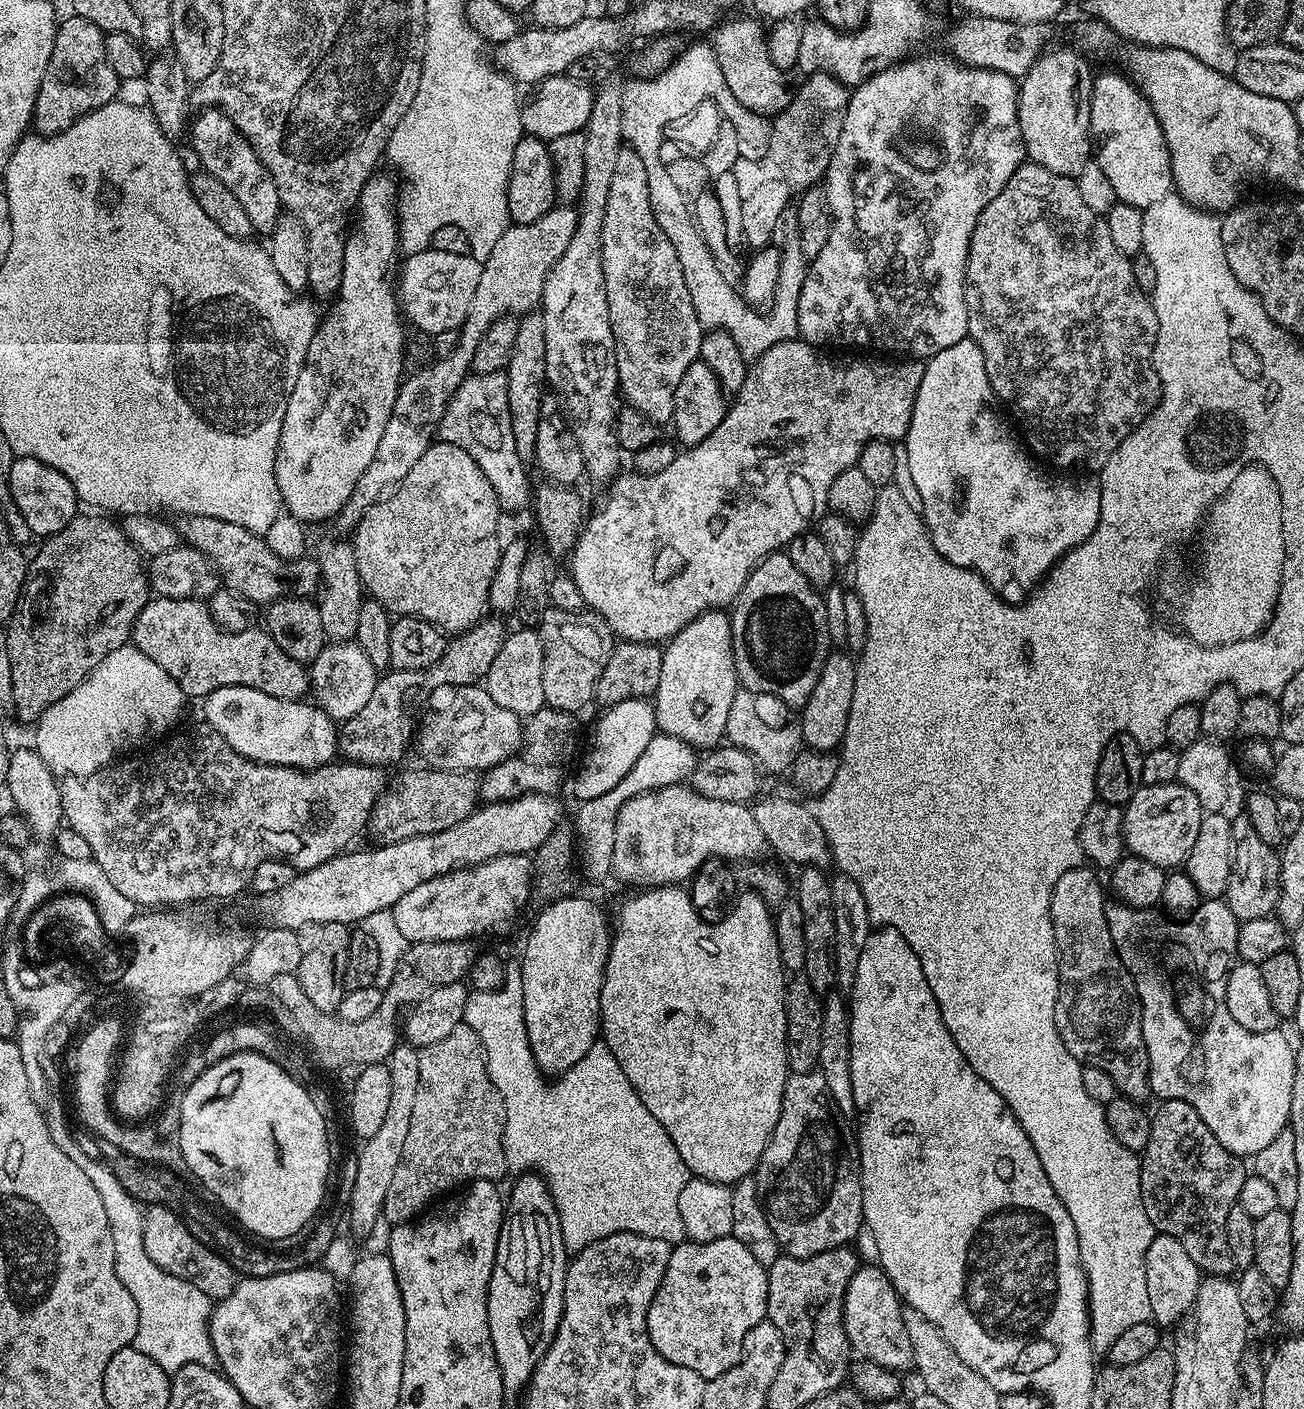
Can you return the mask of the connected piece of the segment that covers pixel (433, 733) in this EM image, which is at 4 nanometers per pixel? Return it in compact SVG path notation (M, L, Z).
M480 684L438 686L427 696L427 704L428 713L418 724L414 748L420 751L429 769L483 774L516 755L522 747L521 717L498 706Z

